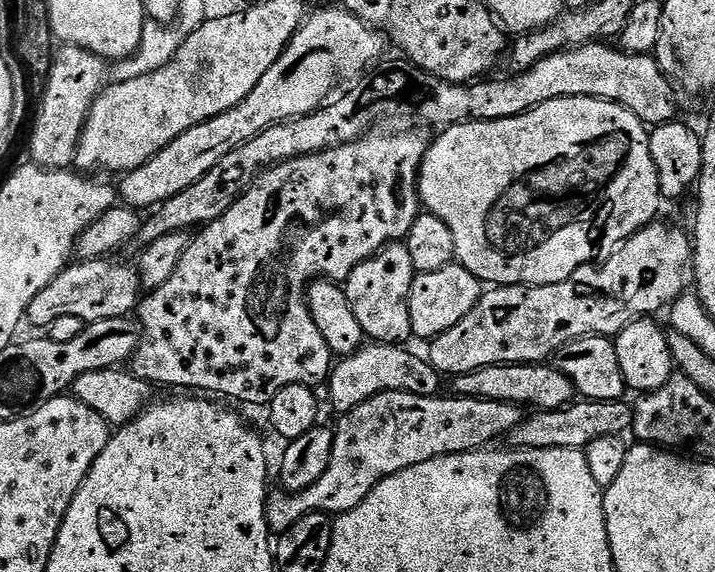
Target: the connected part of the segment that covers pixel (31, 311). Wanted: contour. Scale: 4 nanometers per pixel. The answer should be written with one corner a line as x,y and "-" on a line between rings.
116,258
102,260
80,260
69,263
64,271
46,286
46,290
34,294
34,302
28,307
27,323
40,330
47,330
50,322
72,315
82,318
85,325
102,319
131,317
142,299
140,274
135,267
119,264

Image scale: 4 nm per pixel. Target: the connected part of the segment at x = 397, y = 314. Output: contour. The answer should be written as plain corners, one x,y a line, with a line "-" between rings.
389,242
382,251
363,260
343,285
344,292
350,298
354,318
362,322
362,330
369,341
378,344
403,345
404,340
413,339
410,326
410,290
417,276
414,262
410,262
410,250
407,243

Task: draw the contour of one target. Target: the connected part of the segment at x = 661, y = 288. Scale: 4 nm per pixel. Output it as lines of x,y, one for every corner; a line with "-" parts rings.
653,222
641,230
635,232
633,236
621,244
611,256
607,257
599,266
592,266
583,274
572,276
568,280
563,280
557,284
547,284
546,286
534,286
533,284
506,284
503,286
492,286
481,295
479,302
474,306
474,310
470,310
470,314
466,314
466,318
462,318
462,322
458,322
458,326
450,326
450,330
446,330
441,336
435,336
427,345
426,359
437,372
448,378
455,378
462,374
470,374
476,372
480,368
489,368
495,364
535,364
543,365
545,362
551,361
559,348
566,346
570,342
574,342
578,338
586,338
587,336
607,336
615,337
617,332
620,332
626,327
631,320
639,320
641,318
651,317
652,312
663,313
671,304
674,303
679,296
685,295
686,288
684,283
689,283
690,269
694,264
694,244
688,236
680,228
675,228
672,224
660,224
661,222

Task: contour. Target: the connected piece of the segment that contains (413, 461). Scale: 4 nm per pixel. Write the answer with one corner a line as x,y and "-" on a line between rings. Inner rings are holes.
380,392
377,396
371,396
366,402
362,402
354,410
343,413
339,417
340,421
334,424
334,450
330,458
330,466
326,466
326,474
322,474
322,478
318,478
318,482
314,482
314,486
306,486
306,490
301,492
285,492
276,490
268,497
268,526
273,533
279,534
285,532
290,526
294,526
294,522
298,522
298,518
302,518
305,514
314,514
315,512
326,512
329,514
339,514
341,512
349,512
354,510
354,506
358,506
358,502
362,502
362,498
366,498
366,494
370,494
370,490
374,490
374,486
378,486
378,482
382,482
386,478
390,478
390,474
398,474
398,470
409,468
410,466
418,466
418,462
430,462
434,458
442,458
443,456
453,456
459,452
478,452
489,447
491,440
507,437
510,430
514,430
514,426
518,426
518,422
522,422
526,415
525,409
519,404
511,404
505,400
481,400
474,396
457,396
449,395
449,400
443,400
443,395
435,396
419,396
418,394
410,394
409,392

